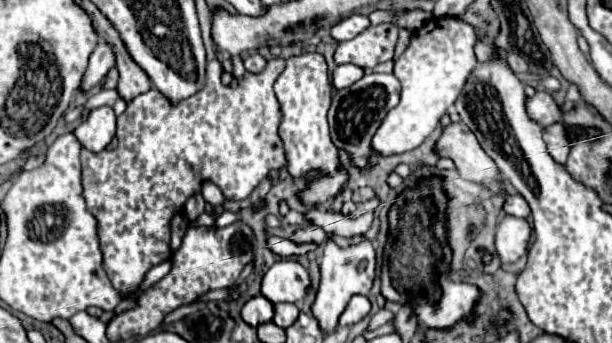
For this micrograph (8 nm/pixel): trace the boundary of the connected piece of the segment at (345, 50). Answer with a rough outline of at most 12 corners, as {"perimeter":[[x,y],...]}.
{"perimeter":[[370,26],[340,42],[334,62],[362,70],[394,58],[398,28]]}

